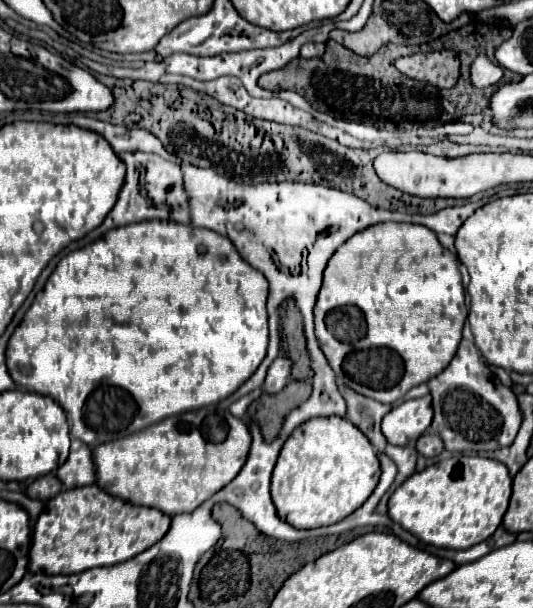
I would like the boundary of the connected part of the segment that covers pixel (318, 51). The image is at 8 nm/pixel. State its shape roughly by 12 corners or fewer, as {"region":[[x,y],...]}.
{"region":[[309,42],[301,48],[303,58],[323,56],[325,44]]}

